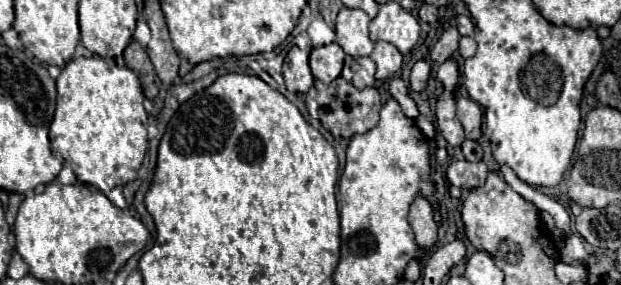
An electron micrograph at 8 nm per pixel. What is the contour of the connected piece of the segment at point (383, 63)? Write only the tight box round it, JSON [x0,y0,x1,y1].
[369,41,403,81]

